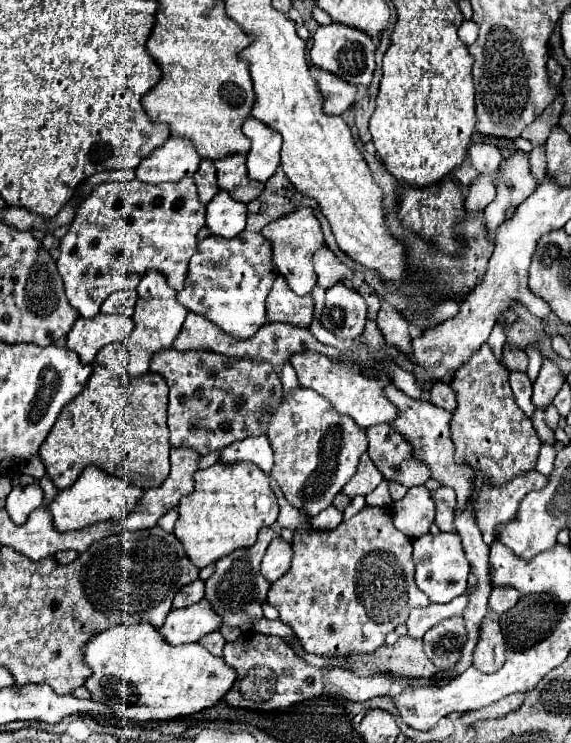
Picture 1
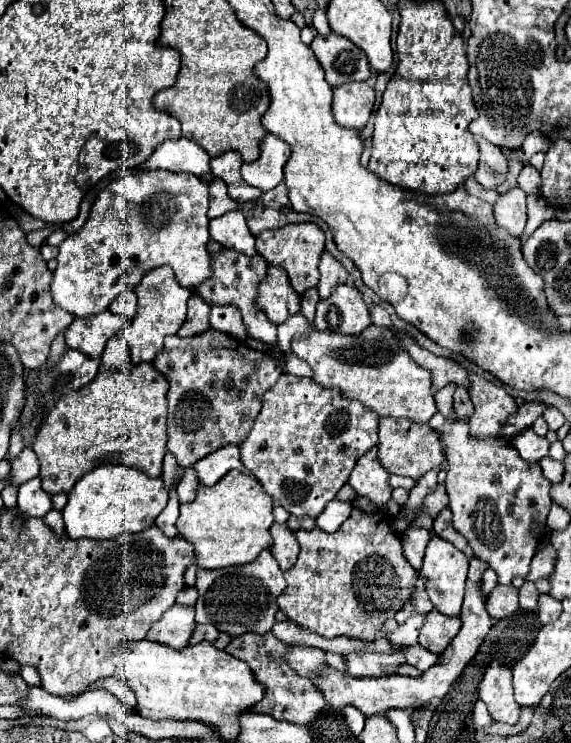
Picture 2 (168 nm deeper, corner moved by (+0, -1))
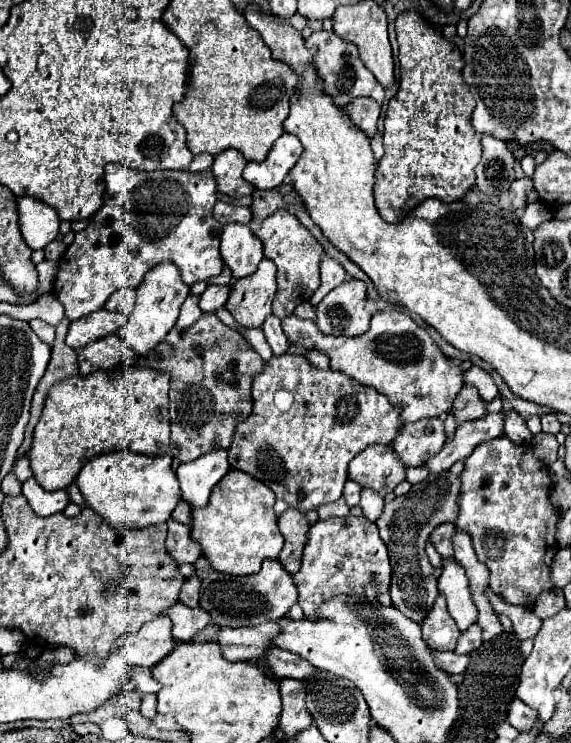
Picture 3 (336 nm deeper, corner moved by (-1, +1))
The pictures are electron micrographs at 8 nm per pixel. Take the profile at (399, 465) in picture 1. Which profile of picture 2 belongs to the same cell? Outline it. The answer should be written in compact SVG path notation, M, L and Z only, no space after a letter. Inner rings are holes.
M381 418L379 420L379 462L389 474L409 476L409 478L423 478L427 472L443 468L443 452L437 440L437 432L429 428L429 424L413 424L411 420L393 420Z

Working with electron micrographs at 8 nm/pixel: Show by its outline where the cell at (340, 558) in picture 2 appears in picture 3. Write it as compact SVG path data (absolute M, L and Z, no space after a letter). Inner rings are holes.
M364 516L328 518L312 524L308 532L308 544L304 548L302 568L292 576L298 588L298 604L304 614L314 618L316 608L336 594L362 594L368 600L376 600L378 594L388 592L390 586L390 558L386 544L378 536L374 522Z

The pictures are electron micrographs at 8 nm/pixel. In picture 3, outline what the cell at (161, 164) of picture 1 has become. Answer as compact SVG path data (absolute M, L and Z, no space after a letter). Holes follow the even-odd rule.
M198 154L198 156L192 160L190 170L194 170L194 172L198 172L198 170L208 170L208 168L212 166L212 162L214 162L214 156L212 156L212 154Z

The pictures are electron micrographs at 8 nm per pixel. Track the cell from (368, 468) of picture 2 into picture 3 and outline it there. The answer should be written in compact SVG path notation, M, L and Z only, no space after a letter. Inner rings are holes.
M372 444L348 464L348 476L360 486L374 488L378 494L386 496L404 482L406 466L396 458L392 446Z

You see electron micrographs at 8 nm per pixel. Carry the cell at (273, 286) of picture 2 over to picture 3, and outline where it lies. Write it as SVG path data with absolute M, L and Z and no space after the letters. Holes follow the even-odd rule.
M264 258L254 274L234 282L226 308L242 328L260 328L266 316L272 314L274 292L276 266Z

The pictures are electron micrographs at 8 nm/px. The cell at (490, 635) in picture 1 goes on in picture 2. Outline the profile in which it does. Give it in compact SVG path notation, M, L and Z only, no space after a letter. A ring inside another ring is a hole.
M491 660L479 682L479 698L487 704L493 720L515 724L519 718L519 706L513 700L511 670L499 660Z

